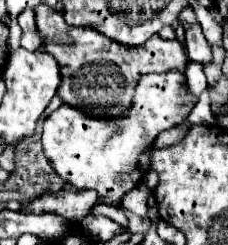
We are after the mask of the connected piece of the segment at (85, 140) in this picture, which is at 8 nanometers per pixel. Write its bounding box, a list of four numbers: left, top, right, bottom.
[42,72,198,206]

